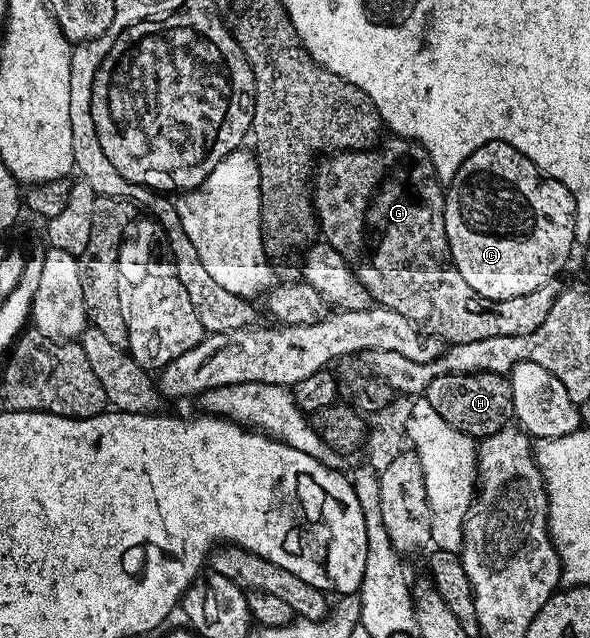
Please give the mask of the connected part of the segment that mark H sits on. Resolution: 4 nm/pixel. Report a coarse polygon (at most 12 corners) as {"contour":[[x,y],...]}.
{"contour":[[502,372],[433,378],[425,398],[453,430],[476,438],[515,415]]}

